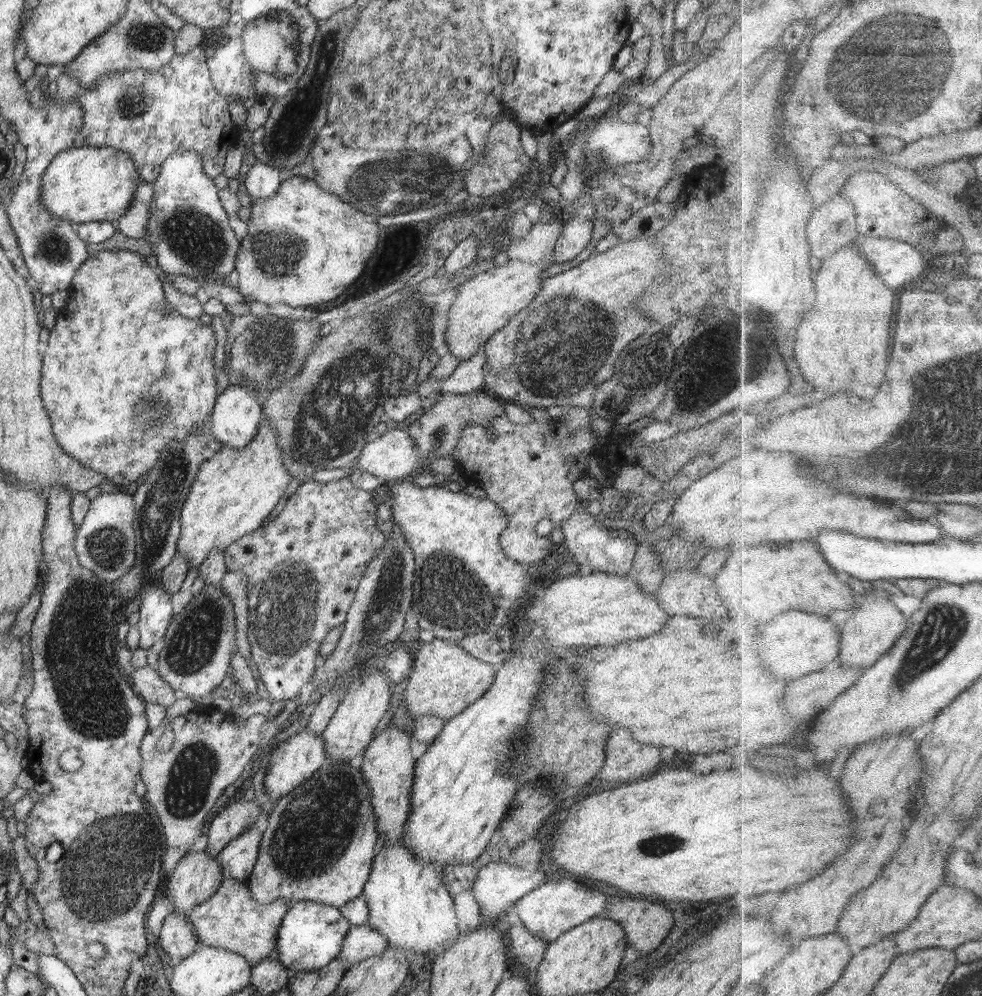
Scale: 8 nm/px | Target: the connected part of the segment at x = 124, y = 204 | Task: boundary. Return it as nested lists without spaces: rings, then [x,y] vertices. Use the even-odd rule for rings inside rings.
[[[76,146],[62,150],[48,166],[40,182],[42,205],[60,219],[73,224],[112,222],[130,208],[141,183],[136,164],[128,153],[112,147]]]

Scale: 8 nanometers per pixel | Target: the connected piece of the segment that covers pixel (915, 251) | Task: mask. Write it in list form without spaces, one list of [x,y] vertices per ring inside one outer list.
[[[862,235],[855,244],[886,278],[886,284],[894,289],[920,279],[928,270],[928,259],[916,246],[892,238],[873,238]]]

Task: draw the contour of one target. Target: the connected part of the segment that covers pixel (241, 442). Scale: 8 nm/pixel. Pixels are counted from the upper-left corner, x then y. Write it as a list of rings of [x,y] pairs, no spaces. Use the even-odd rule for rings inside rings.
[[[229,385],[216,397],[210,416],[212,436],[224,447],[245,447],[263,422],[262,406],[256,391],[244,385]]]

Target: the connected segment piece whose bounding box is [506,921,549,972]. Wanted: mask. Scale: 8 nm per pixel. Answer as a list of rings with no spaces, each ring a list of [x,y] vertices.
[[[520,922],[514,927],[506,928],[506,936],[508,938],[508,945],[512,948],[512,958],[515,957],[515,962],[519,962],[522,966],[527,968],[527,972],[532,972],[538,968],[542,962],[542,956],[548,948],[548,941],[538,939],[538,935],[530,934],[526,929],[526,925]]]

